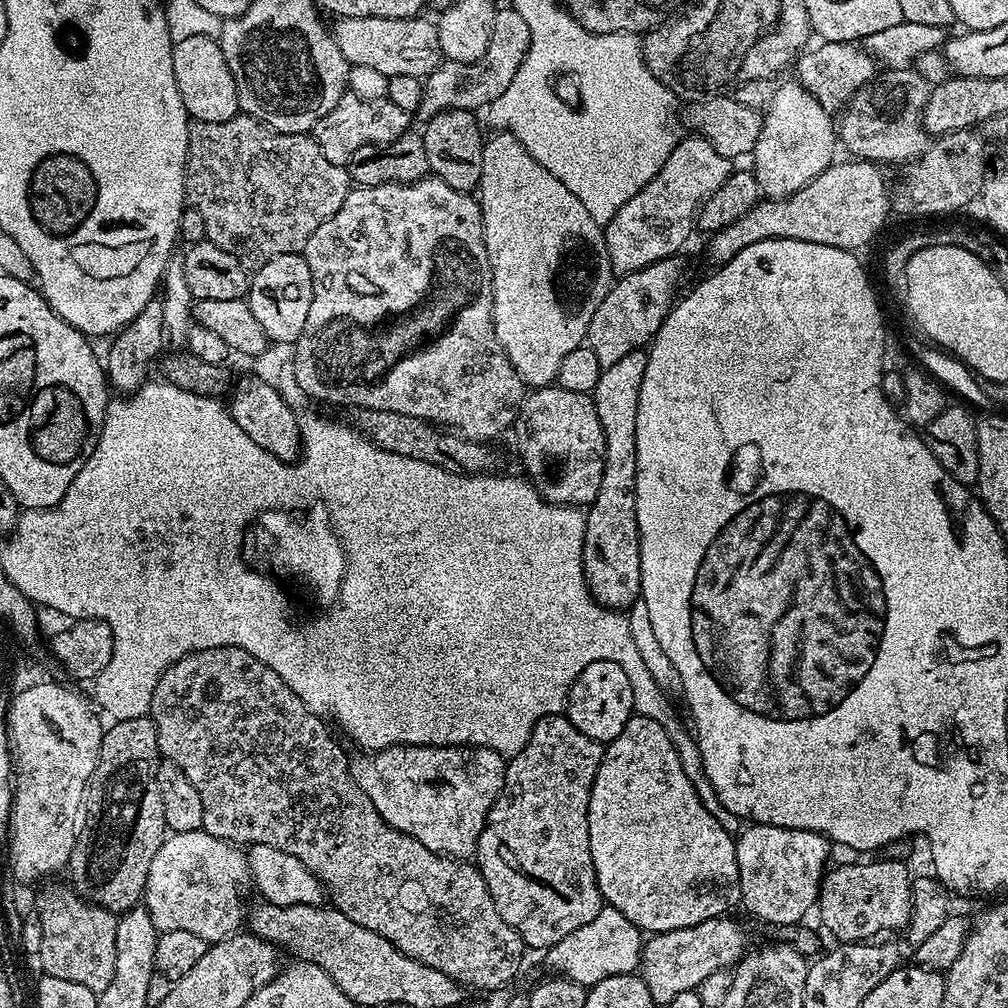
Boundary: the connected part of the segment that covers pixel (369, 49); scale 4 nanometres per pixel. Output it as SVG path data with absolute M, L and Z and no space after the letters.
M341 16L331 21L330 31L334 42L338 42L338 50L342 50L342 58L346 58L351 67L366 66L368 69L378 70L378 73L386 77L410 74L426 78L436 68L441 67L442 57L435 23L431 19L424 19Z

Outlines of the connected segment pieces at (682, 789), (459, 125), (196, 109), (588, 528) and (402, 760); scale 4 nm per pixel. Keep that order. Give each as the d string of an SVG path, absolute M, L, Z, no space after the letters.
M633 715L626 722L622 734L618 738L607 741L604 749L604 761L598 766L598 774L594 778L594 786L590 790L588 799L588 825L590 826L590 858L594 858L594 874L598 878L598 890L603 903L609 908L618 910L618 914L626 914L630 922L639 928L641 933L655 934L669 932L670 930L682 930L698 926L698 922L721 919L732 907L740 904L740 879L738 878L738 858L736 857L736 842L733 833L722 830L702 806L698 794L694 794L694 786L690 786L690 778L682 771L682 762L678 762L678 754L662 726L654 722L654 718Z
M448 108L437 116L431 116L422 128L431 175L446 182L446 186L454 186L454 190L459 192L471 193L479 185L482 174L482 150L486 136L480 133L476 116L475 111L467 108Z
M190 37L173 43L174 82L178 82L178 94L182 94L182 102L186 106L192 120L202 122L226 122L240 112L238 90L234 86L234 74L230 74L230 66L226 62L226 54L222 54L219 39L210 37Z
M647 351L626 354L614 366L603 369L598 386L591 392L602 422L604 435L604 469L602 486L587 509L584 526L584 577L590 594L598 604L613 610L627 610L641 599L640 531L636 517L636 471L638 470L638 394L642 390L642 374L646 374Z
M398 744L394 748L383 748L380 752L360 754L357 760L351 761L350 771L366 798L374 802L374 810L382 814L382 818L391 828L413 836L415 840L422 842L422 846L426 846L426 850L439 852L454 860L467 861L475 857L478 838L484 825L488 823L488 815L494 802L504 788L506 760L489 748L427 748Z

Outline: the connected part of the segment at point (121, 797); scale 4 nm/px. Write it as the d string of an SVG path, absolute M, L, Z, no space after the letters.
M151 715L142 718L115 721L100 739L98 762L94 774L88 780L88 791L84 797L82 823L78 828L76 845L68 859L66 876L78 895L105 908L113 914L123 914L137 907L145 899L147 875L150 862L162 846L168 823L166 810L162 810L162 794L158 790L158 770L162 763L158 734Z

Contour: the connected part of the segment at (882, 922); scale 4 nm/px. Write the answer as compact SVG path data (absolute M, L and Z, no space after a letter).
M872 860L869 864L840 864L829 867L820 882L820 898L818 901L818 913L824 923L823 931L837 936L837 941L845 944L858 944L872 942L883 932L896 932L907 929L910 918L910 906L912 905L913 873L908 873L908 868L900 860Z

